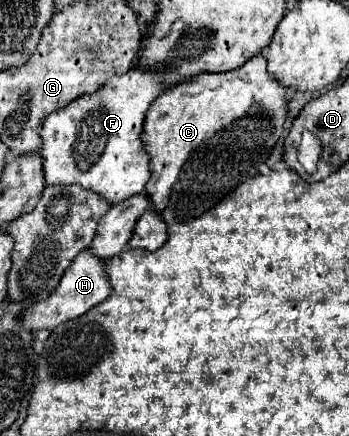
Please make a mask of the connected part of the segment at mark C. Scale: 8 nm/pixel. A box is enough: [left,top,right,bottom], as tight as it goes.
[143,55,293,225]

